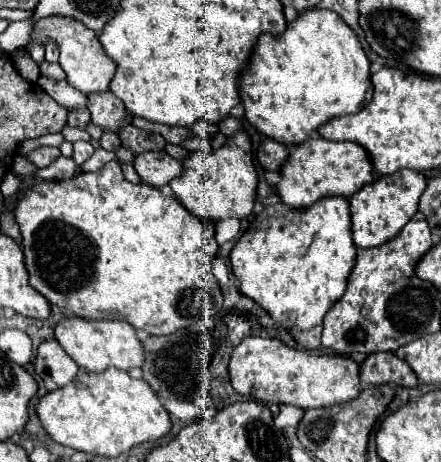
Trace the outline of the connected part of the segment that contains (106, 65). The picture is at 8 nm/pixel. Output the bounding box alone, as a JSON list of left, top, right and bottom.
[30,17,116,93]

